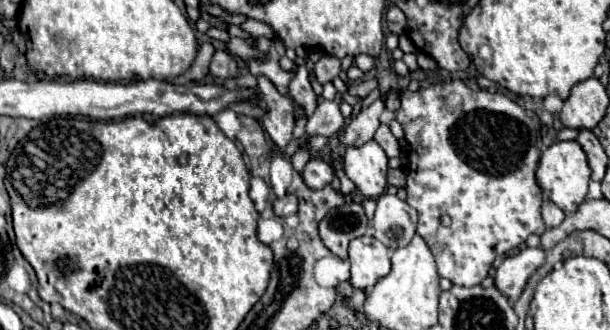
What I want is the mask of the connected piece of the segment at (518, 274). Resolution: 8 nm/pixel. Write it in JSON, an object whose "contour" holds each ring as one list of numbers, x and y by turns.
{"contour":[[524,248,520,254,506,258,496,270,496,286,512,302,520,298,528,278,544,264,546,252,538,248]]}

